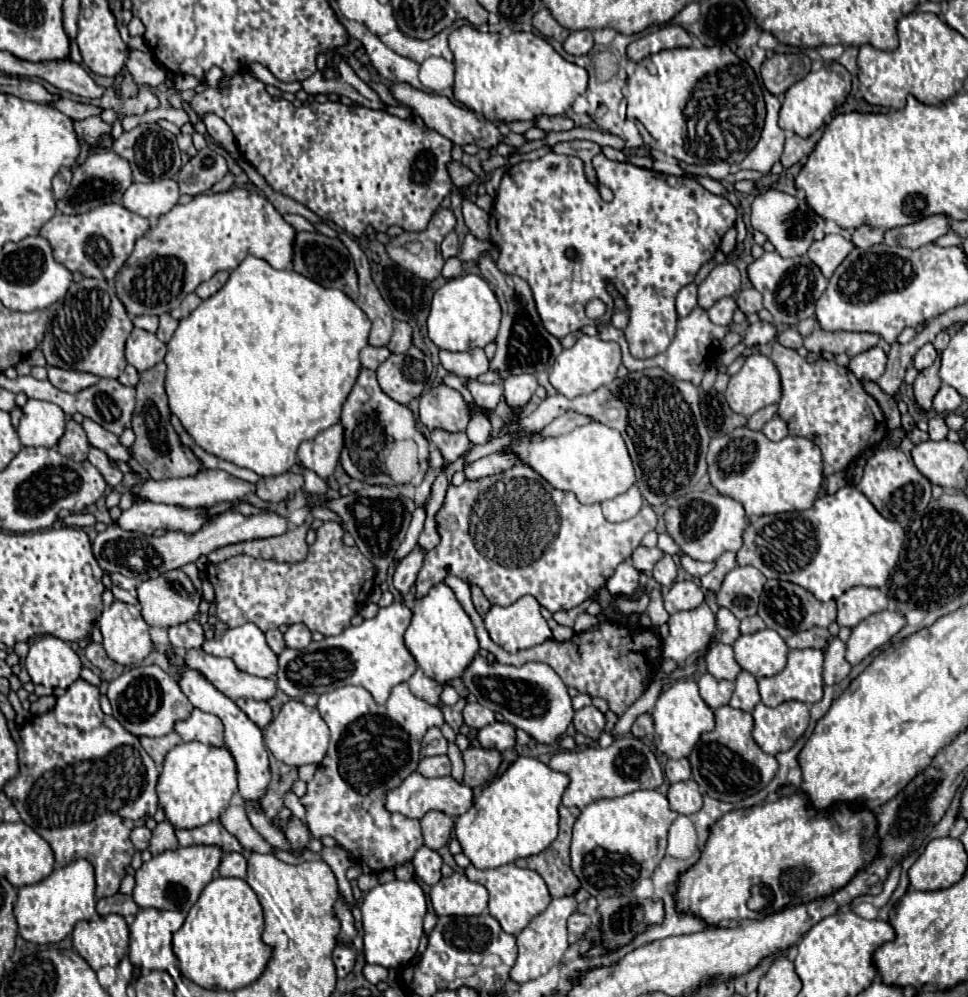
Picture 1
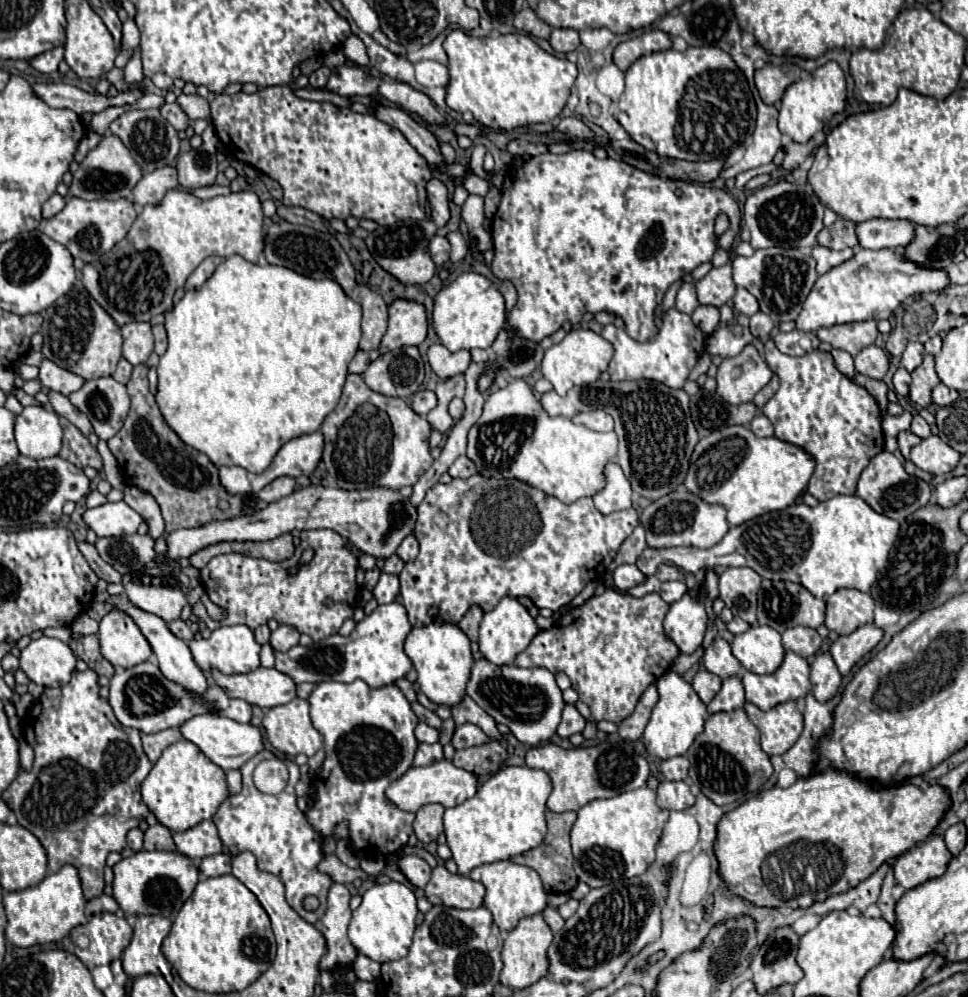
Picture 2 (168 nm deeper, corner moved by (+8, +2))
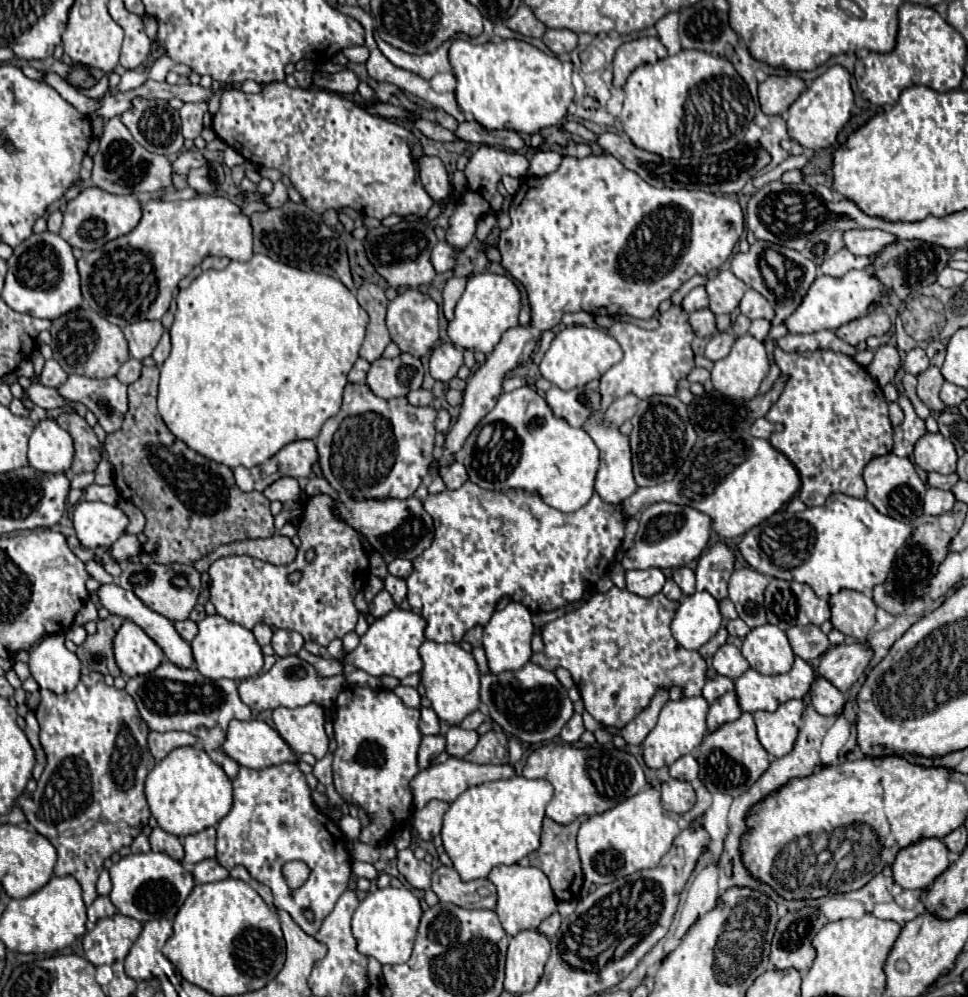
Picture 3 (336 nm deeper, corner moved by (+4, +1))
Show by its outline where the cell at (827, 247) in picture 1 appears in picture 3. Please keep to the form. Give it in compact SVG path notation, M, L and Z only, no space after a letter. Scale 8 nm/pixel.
M839 249L835 255L827 257L821 265L821 271L831 277L841 277L851 269L865 269L871 263L869 257L857 257L847 249Z

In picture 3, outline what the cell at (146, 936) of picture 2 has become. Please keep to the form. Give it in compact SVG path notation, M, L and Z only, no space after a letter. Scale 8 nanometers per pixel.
M167 919L147 921L143 925L139 939L133 943L125 959L125 973L135 981L173 977L175 969L161 953L171 933L173 933L173 927Z

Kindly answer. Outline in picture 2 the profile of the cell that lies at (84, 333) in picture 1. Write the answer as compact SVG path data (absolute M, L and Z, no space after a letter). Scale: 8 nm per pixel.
M75 282L69 294L65 294L47 310L43 310L41 316L43 316L41 354L47 360L83 376L85 380L111 376L115 372L115 366L121 360L121 328L99 306L99 302L95 302L95 298L87 294L81 282Z

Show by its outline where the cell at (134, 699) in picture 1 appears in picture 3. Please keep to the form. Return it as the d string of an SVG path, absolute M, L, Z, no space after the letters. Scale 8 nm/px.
M163 661L149 675L137 675L129 679L125 691L135 699L139 713L151 727L151 731L187 731L195 735L197 729L227 729L227 723L231 719L251 719L251 709L239 697L237 681L213 681L203 677L195 667L183 669L175 667L171 661Z

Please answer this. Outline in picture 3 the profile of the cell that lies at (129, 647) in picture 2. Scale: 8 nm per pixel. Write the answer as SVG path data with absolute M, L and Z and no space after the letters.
M125 621L115 635L115 659L125 677L147 675L163 661L161 647L133 621Z

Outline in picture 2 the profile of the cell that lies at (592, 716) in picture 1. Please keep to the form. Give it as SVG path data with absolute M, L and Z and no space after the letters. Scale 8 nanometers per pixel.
M567 704L563 708L563 720L557 728L557 734L563 738L569 738L577 732L583 732L583 728L585 728L585 718L579 714L579 710L573 704Z

